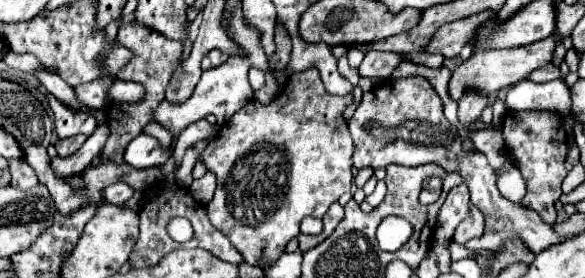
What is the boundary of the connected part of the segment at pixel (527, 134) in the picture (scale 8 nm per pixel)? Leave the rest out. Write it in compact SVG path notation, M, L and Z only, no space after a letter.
M524 110L521 112L509 112L506 114L502 136L504 136L504 150L514 162L514 166L520 170L522 178L526 180L526 194L518 202L524 208L530 208L540 214L540 218L548 224L556 222L556 208L554 202L562 196L562 180L566 178L564 160L568 154L568 142L566 142L566 130L562 116L552 110Z

